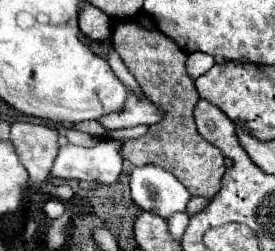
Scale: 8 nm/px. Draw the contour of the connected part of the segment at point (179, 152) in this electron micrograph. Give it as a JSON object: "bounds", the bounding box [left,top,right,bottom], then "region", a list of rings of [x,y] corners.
{"bounds":[113,23,225,199],"region":[[[123,23],[115,29],[113,47],[137,79],[145,97],[163,111],[161,121],[151,125],[143,137],[123,143],[123,157],[127,157],[133,165],[153,163],[167,169],[187,187],[193,197],[211,199],[217,195],[225,173],[225,163],[221,151],[197,133],[193,109],[199,101],[199,93],[195,91],[195,81],[185,69],[187,55],[161,31],[147,31],[135,23]]]}

